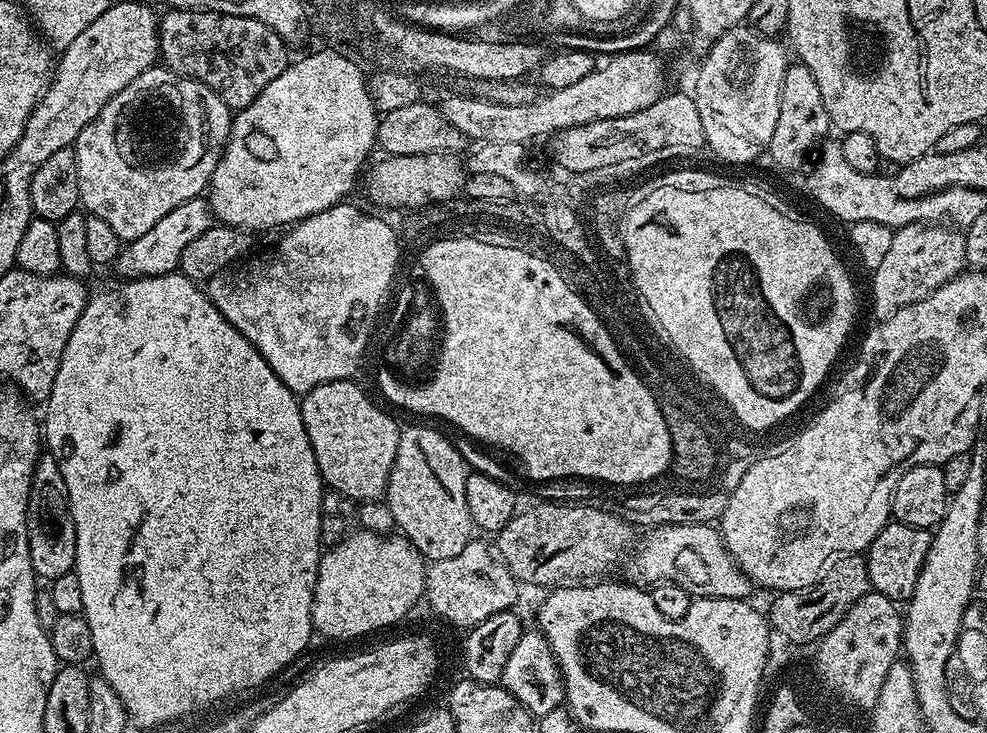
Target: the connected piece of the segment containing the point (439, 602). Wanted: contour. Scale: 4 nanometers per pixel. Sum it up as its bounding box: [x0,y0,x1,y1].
[426,538,522,630]

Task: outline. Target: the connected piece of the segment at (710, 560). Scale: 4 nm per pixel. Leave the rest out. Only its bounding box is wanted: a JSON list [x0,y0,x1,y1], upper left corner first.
[632,524,754,600]

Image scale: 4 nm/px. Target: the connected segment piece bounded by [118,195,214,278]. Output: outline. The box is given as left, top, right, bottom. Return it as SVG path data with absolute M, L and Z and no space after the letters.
M203 195L190 198L190 202L182 202L182 206L174 206L166 218L162 218L155 226L150 226L142 238L131 241L121 251L118 267L128 272L129 277L139 278L141 276L167 276L175 273L180 266L182 250L198 238L198 234L206 234L206 230L214 227L214 213L211 203Z

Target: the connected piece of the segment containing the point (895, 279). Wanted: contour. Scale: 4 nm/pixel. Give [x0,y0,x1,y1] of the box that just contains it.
[871,223,966,314]

